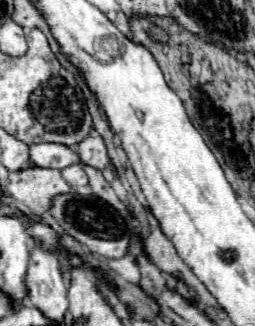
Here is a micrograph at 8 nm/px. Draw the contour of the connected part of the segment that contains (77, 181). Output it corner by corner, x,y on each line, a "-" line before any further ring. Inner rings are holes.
70,165
70,167
66,167
66,169
62,171
62,177
64,177
72,187
84,187
84,185
88,185
88,177
86,177
86,173
82,171
80,165

